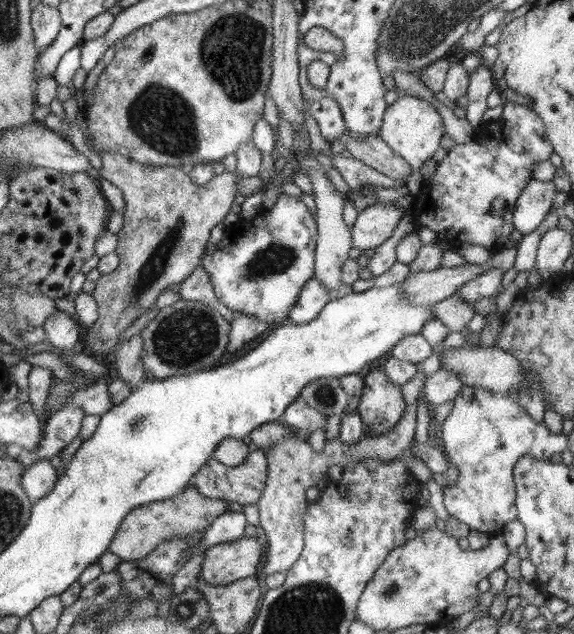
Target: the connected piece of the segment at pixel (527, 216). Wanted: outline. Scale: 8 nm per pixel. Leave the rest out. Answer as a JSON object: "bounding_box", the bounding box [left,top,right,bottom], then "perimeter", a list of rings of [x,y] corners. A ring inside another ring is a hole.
{"bounding_box":[513,179,556,234],"perimeter":[[[532,179],[518,197],[513,212],[513,223],[522,234],[534,232],[552,208],[556,196],[556,187],[552,181]]]}

